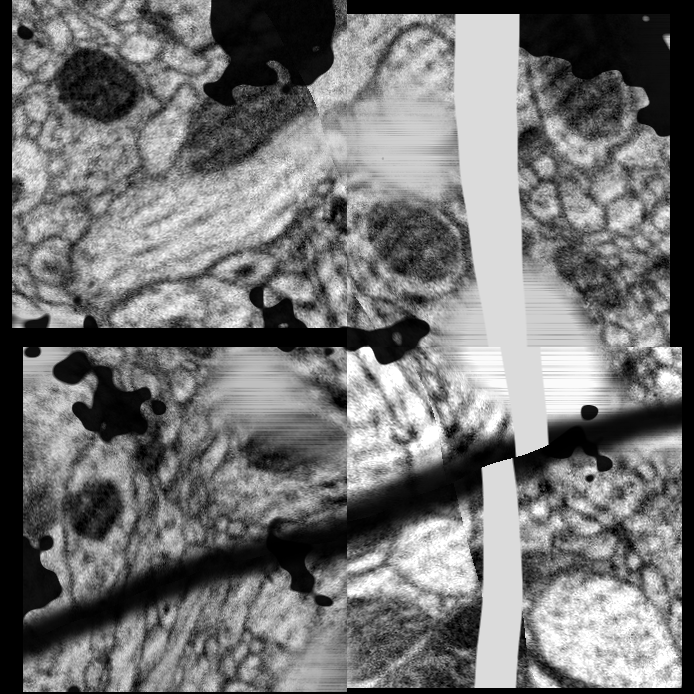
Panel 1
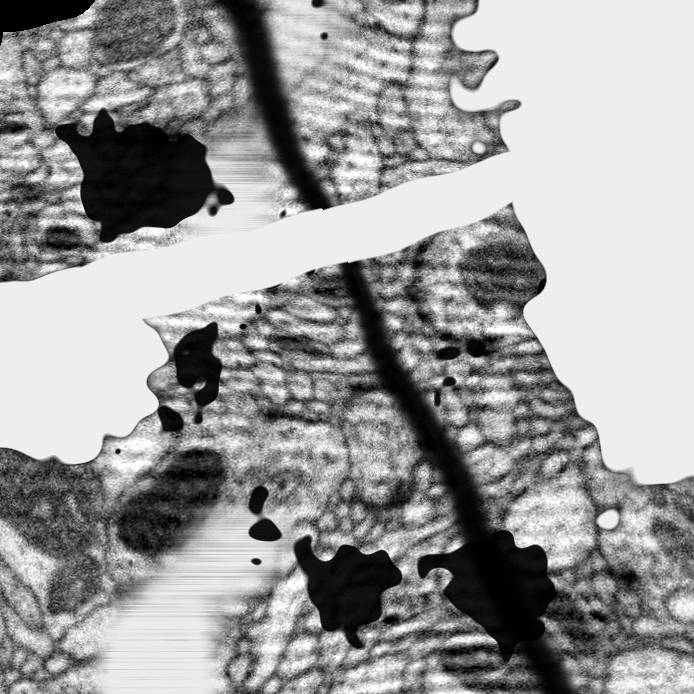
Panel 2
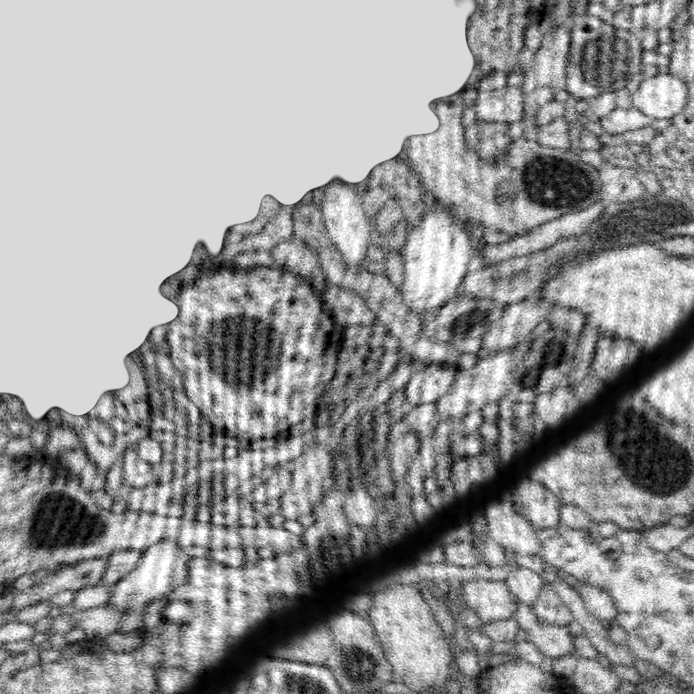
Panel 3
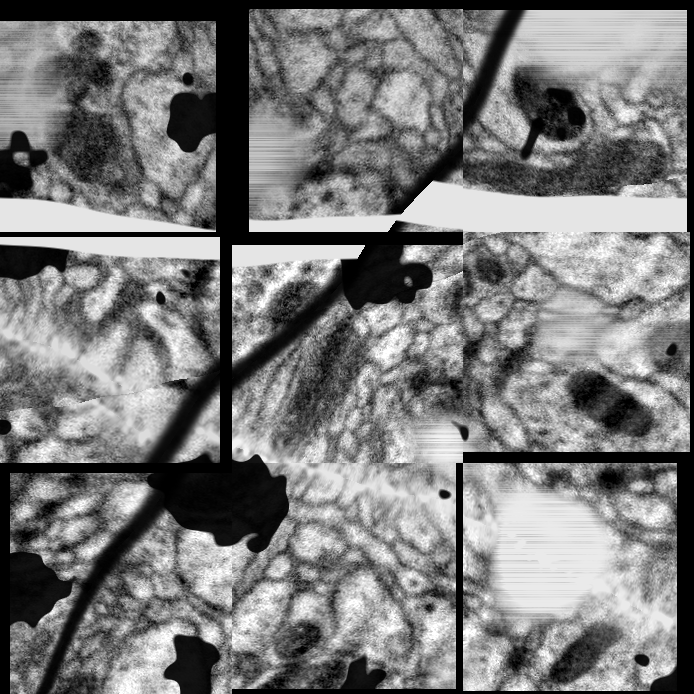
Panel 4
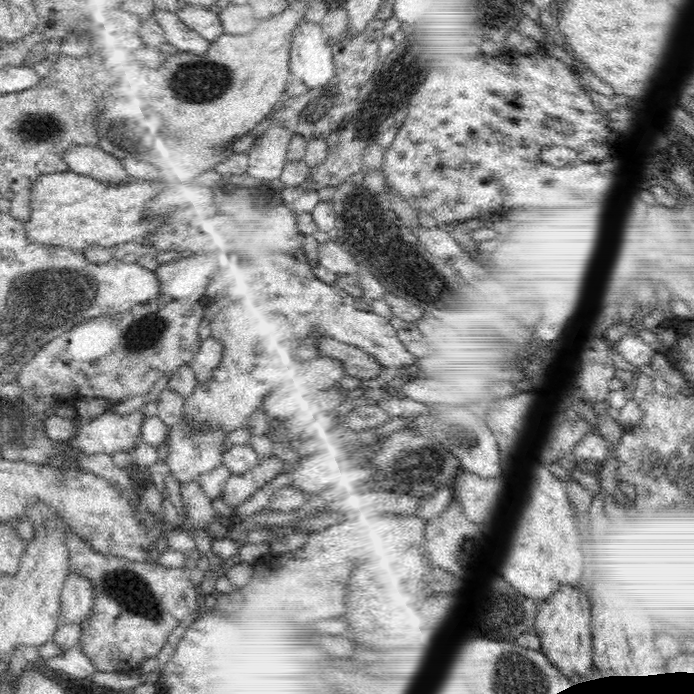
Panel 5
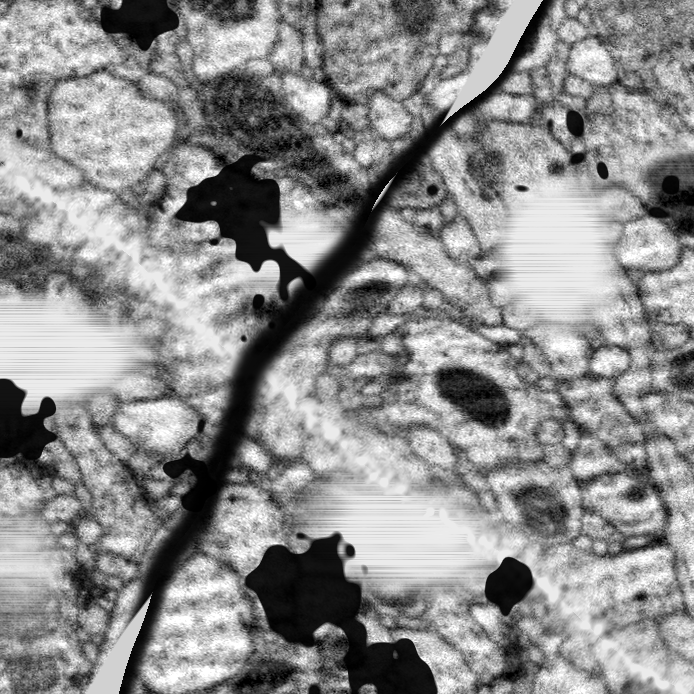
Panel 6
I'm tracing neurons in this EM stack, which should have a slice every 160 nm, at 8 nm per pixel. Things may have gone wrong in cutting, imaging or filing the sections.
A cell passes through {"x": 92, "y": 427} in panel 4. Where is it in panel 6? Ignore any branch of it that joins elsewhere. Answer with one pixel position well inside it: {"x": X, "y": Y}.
{"x": 134, "y": 387}

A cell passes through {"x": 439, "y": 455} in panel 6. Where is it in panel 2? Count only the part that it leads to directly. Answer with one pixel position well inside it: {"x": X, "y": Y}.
{"x": 269, "y": 639}

